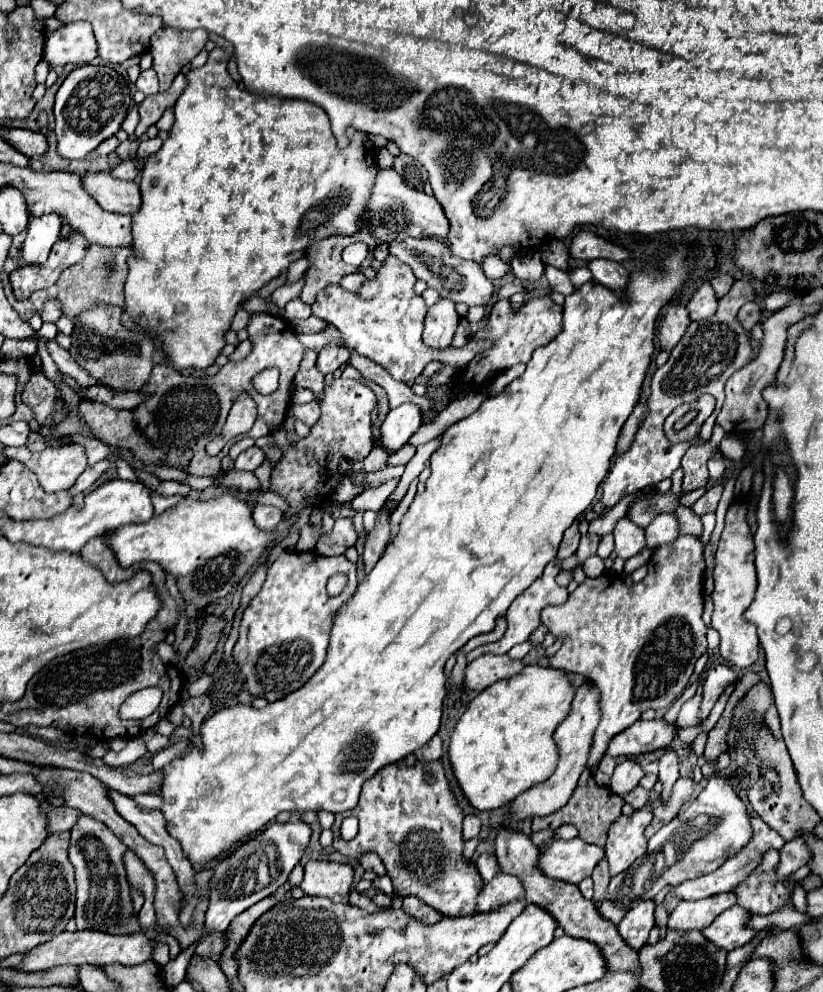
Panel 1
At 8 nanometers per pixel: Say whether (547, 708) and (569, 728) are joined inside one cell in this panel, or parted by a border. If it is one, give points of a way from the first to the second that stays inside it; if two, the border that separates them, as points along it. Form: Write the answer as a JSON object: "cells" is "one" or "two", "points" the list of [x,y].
{"cells":"two","points":[[557,753],[553,733],[557,725],[560,725],[560,722],[564,720],[565,715],[568,715],[568,712],[570,712],[571,703],[575,696]]}

